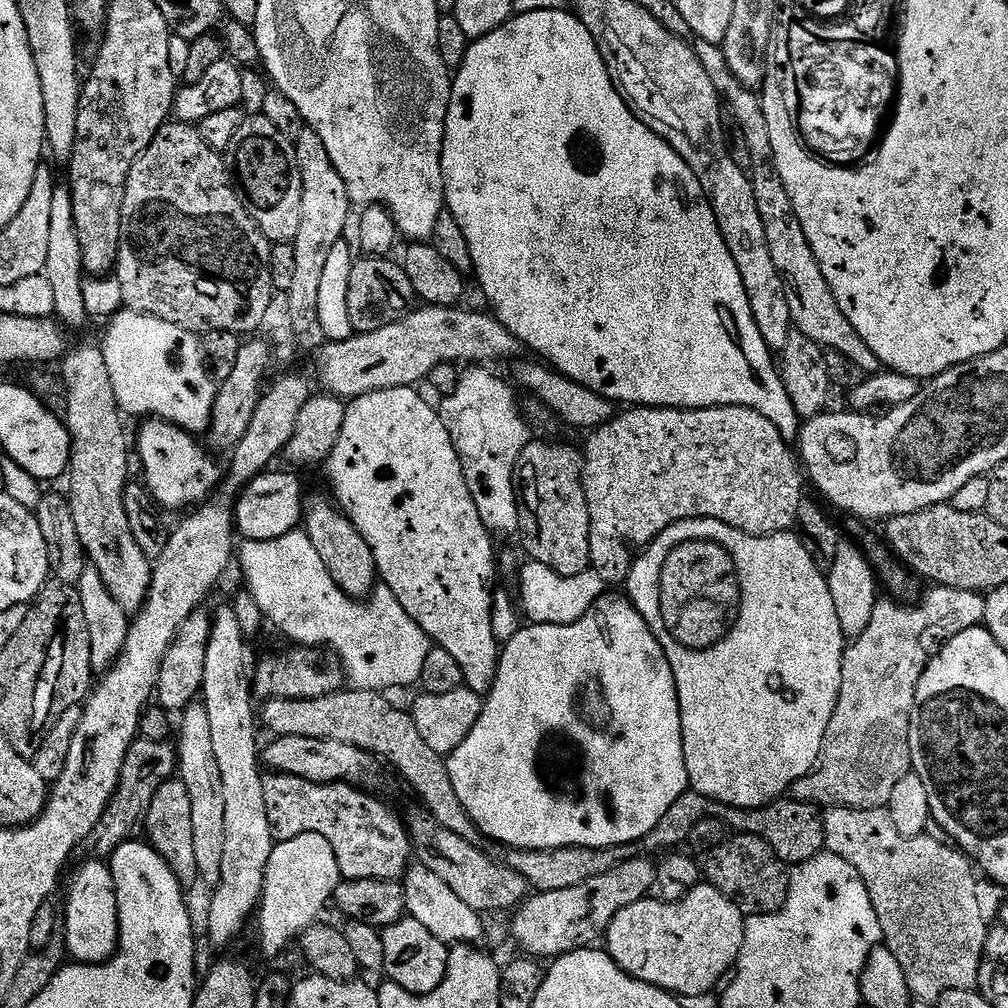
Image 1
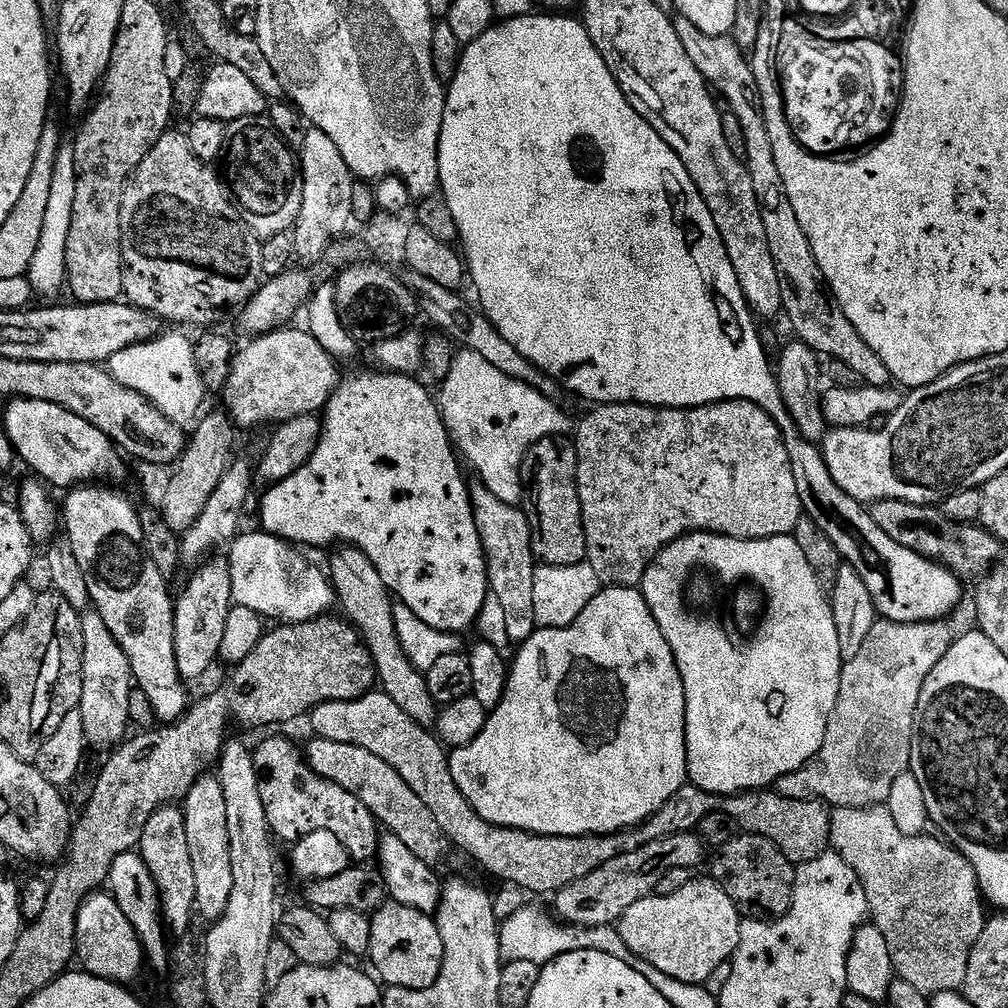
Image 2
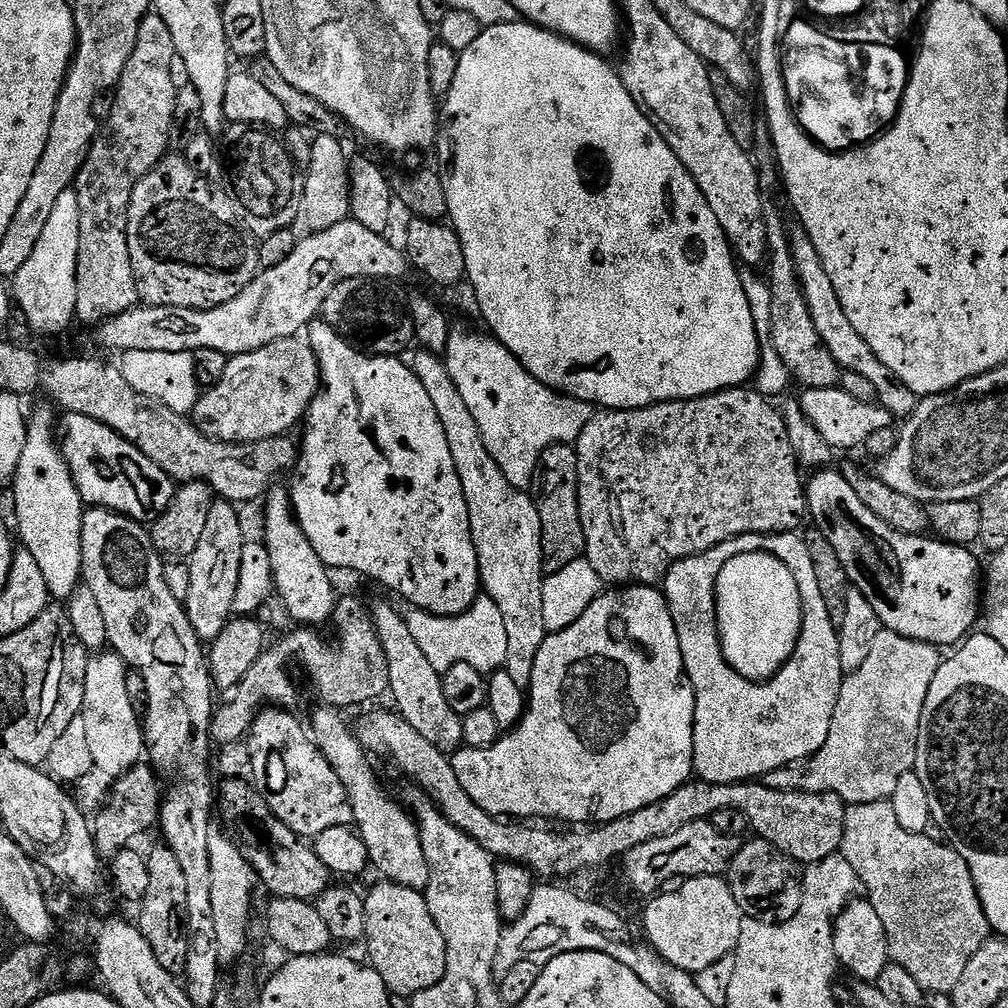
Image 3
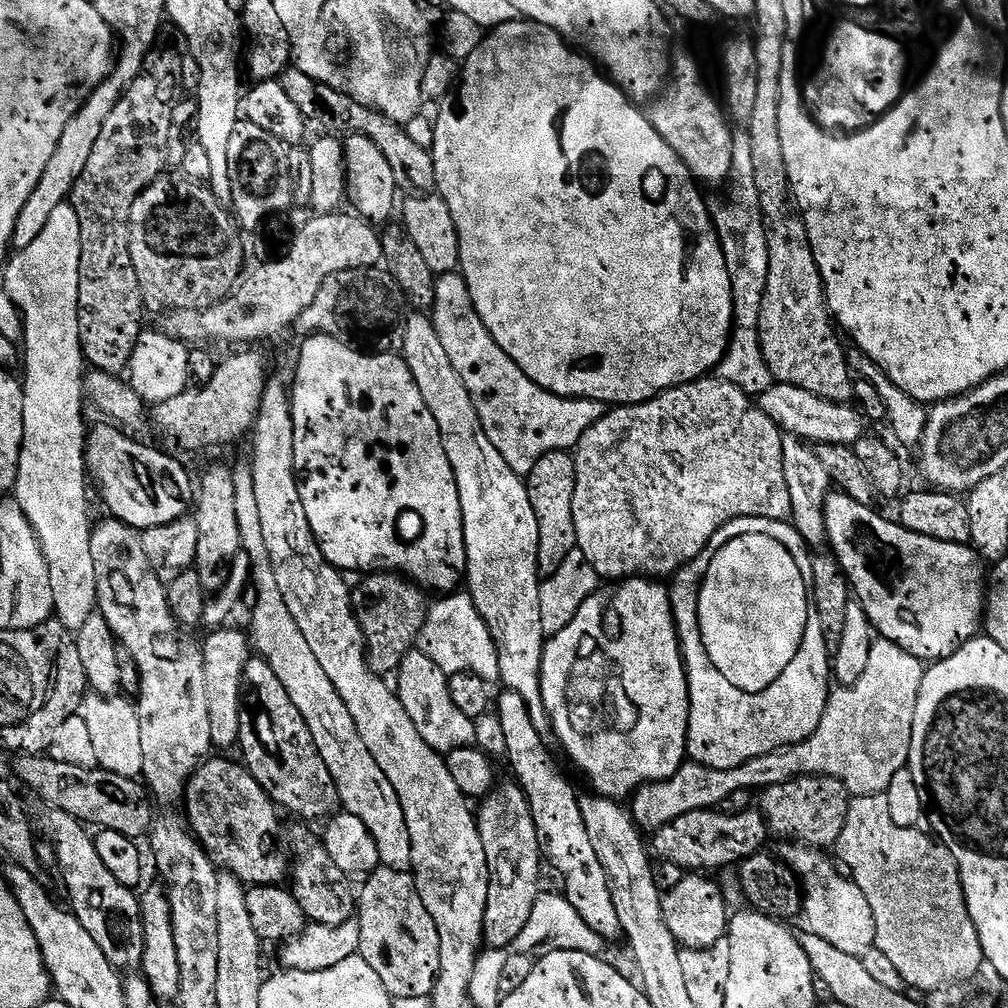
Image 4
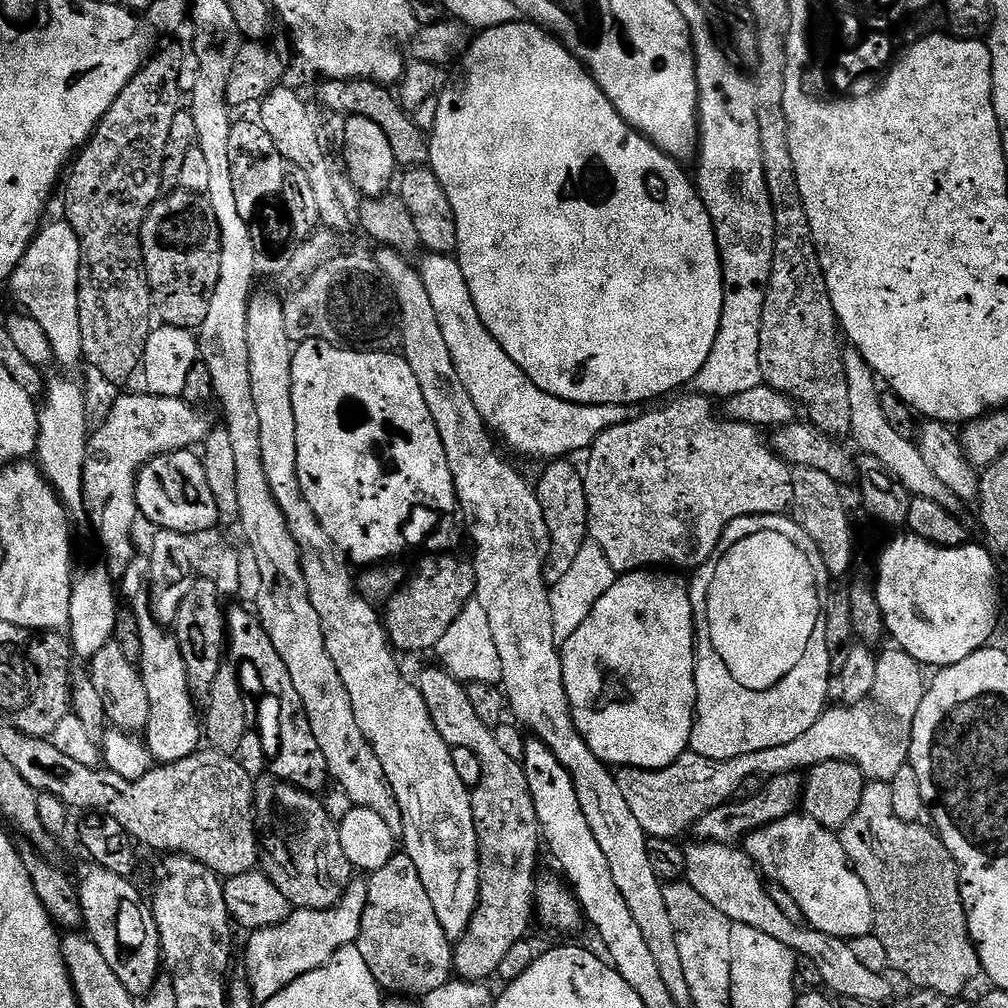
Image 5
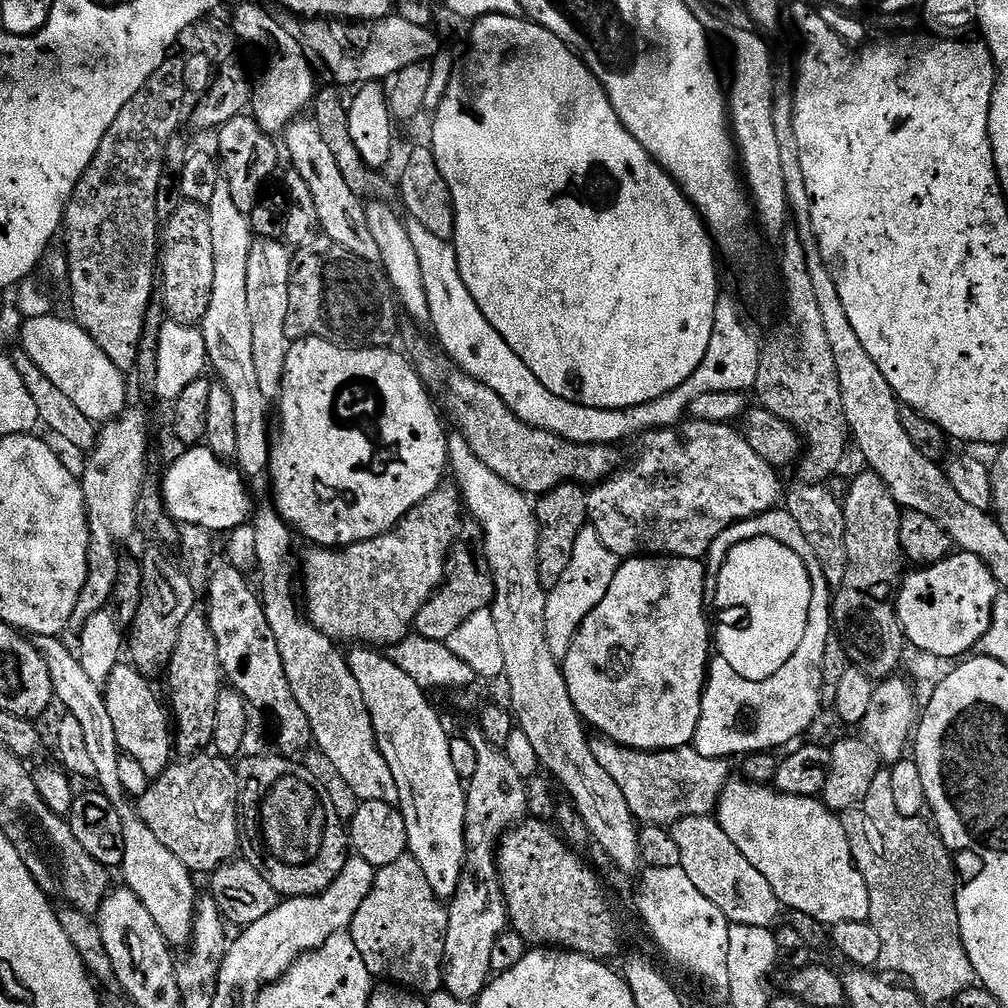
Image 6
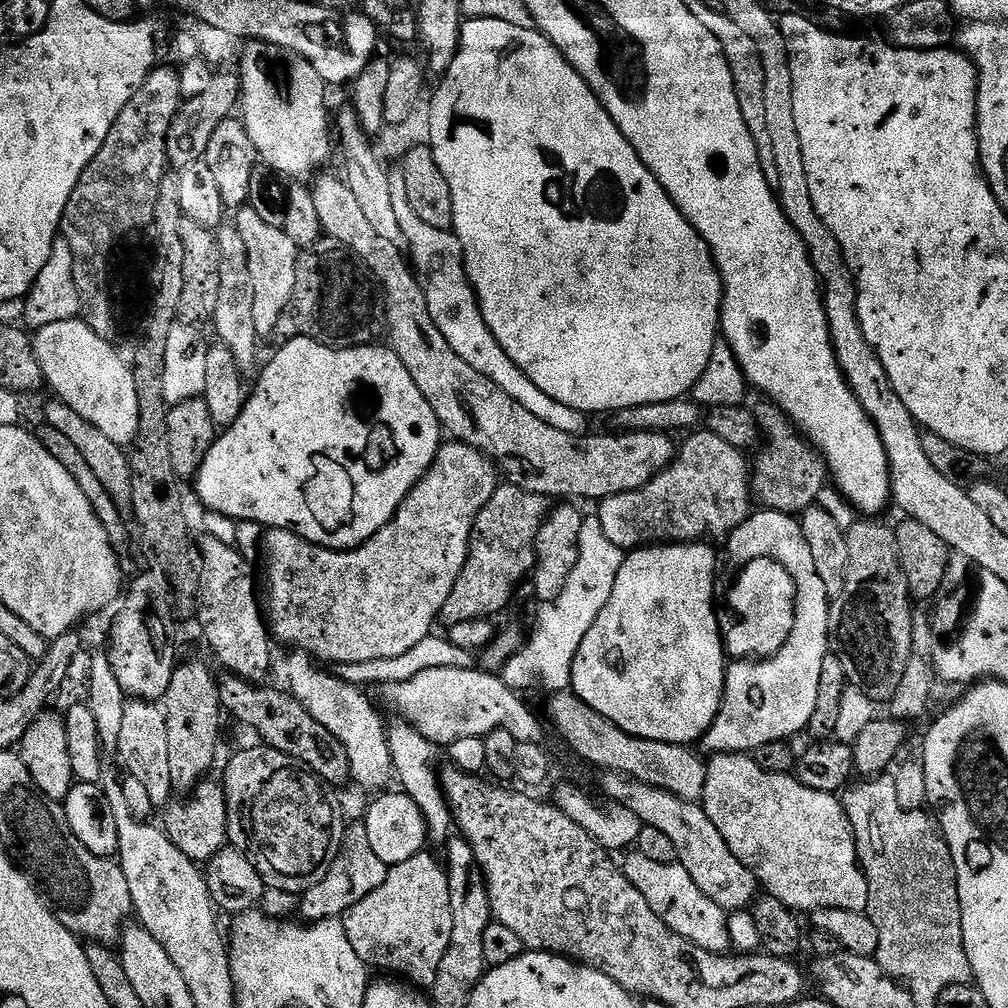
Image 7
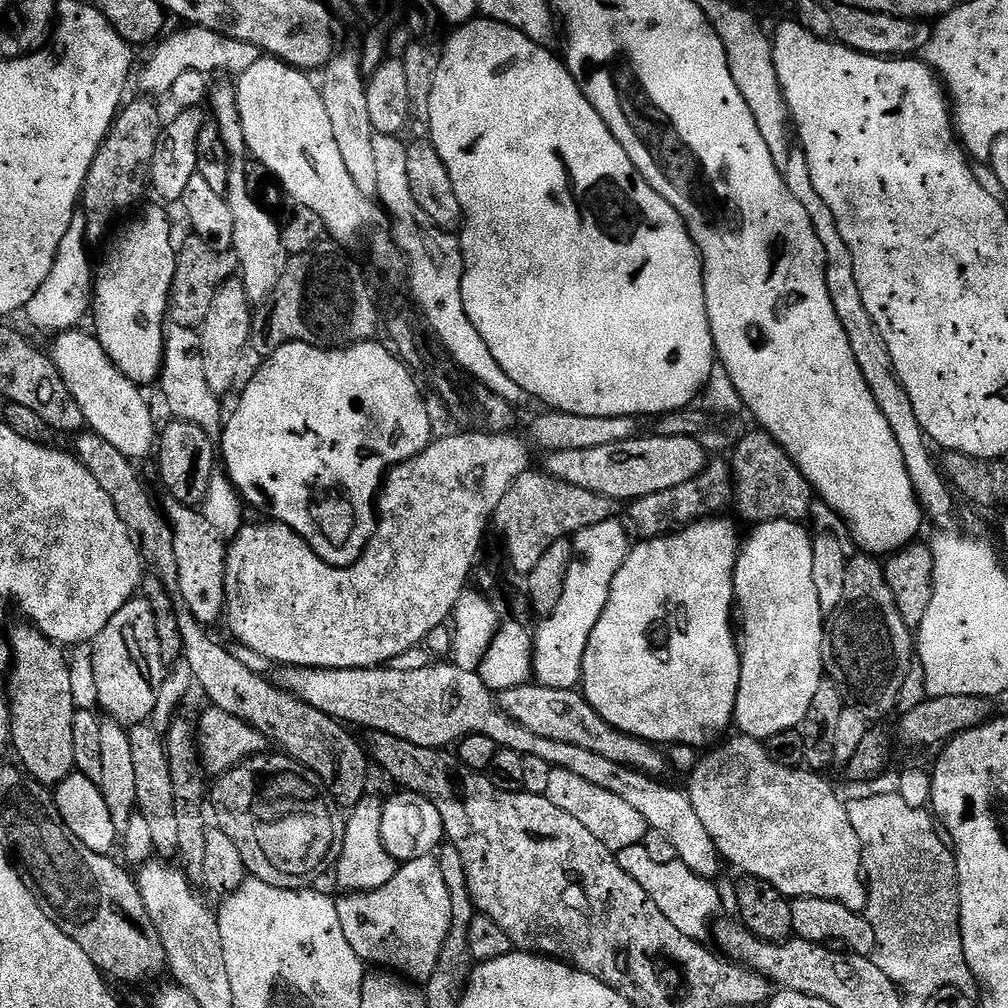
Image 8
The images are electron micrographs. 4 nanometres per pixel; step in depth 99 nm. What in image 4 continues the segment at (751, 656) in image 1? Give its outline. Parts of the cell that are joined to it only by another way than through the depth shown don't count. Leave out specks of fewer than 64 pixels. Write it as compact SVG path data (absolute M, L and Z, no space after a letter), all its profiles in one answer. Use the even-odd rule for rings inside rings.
M747 516L731 520L714 538L710 538L706 550L698 559L692 560L687 567L675 573L670 591L672 594L672 612L676 620L676 632L680 634L680 643L684 653L684 666L688 669L688 693L690 694L690 718L688 719L687 759L693 764L710 766L714 770L730 770L750 762L750 758L762 758L762 754L770 754L779 748L791 744L801 744L814 730L818 730L818 722L822 722L822 714L826 710L826 702L830 695L830 687L834 680L832 660L826 646L826 638L818 626L809 626L800 647L800 653L791 668L787 668L770 687L761 692L745 692L743 688L733 686L726 674L722 674L710 661L706 653L705 643L699 629L697 606L699 591L703 578L708 572L709 564L714 558L714 550L725 546L726 542L745 534L769 534L784 536L788 545L800 544L792 536L791 523L770 518ZM686 626L692 629L686 632Z

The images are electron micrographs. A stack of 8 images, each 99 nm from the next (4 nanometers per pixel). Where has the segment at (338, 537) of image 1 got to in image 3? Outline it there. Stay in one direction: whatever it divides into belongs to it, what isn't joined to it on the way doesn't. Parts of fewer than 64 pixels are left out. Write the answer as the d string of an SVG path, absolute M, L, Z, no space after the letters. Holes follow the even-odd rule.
M380 600L371 605L372 626L376 631L378 642L384 651L384 665L388 668L388 692L394 703L395 711L399 712L422 738L426 738L438 750L452 754L464 744L461 716L446 703L446 694L442 694L442 673L430 666L426 654L414 642L414 634L410 634L410 626L403 615L396 613L396 608L388 600Z

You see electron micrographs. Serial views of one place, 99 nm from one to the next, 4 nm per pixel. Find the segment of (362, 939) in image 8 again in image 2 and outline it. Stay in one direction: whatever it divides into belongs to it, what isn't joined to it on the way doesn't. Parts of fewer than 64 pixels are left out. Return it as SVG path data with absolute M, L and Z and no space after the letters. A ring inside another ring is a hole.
M386 902L371 917L371 921L368 956L376 967L375 975L388 988L421 992L434 986L444 965L444 939L435 919L429 913L419 912L410 906Z

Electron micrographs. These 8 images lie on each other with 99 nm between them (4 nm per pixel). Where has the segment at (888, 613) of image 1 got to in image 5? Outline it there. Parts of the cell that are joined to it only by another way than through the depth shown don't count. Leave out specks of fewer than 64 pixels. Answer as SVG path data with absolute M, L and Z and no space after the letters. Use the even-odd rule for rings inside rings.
M891 651L879 653L878 678L874 678L874 690L870 690L868 697L857 704L829 707L802 738L794 738L794 742L786 742L786 746L770 746L770 750L758 750L729 760L702 758L689 750L668 768L619 769L615 773L618 790L622 790L626 806L630 806L634 818L638 818L638 826L657 840L679 838L687 828L689 831L696 825L702 814L729 803L746 778L803 773L822 762L845 760L858 766L869 781L892 781L898 770L909 763L914 718L918 718L918 706L922 706L926 676L924 680L925 669L910 658L910 654Z

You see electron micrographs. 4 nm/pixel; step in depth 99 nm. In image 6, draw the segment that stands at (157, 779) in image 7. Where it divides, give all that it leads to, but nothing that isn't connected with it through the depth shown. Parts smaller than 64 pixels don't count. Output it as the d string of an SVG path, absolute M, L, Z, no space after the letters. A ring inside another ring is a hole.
M121 662L116 665L104 690L106 710L110 710L110 718L114 721L114 734L118 734L118 746L121 753L127 759L138 762L138 766L142 766L142 771L148 776L149 781L157 780L174 760L174 736L170 729L170 716L165 705L164 708L160 705L160 700L152 689L152 683L149 677L131 663Z

